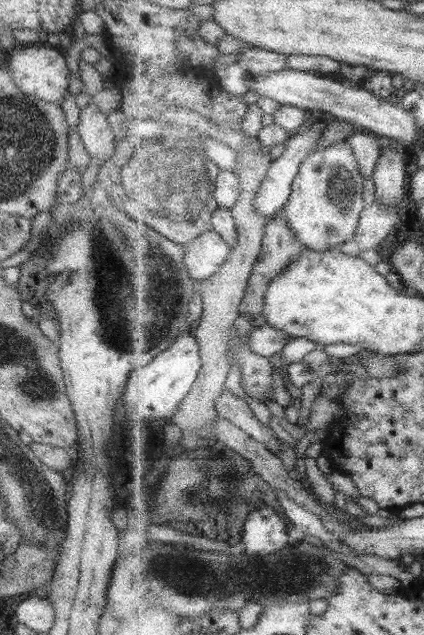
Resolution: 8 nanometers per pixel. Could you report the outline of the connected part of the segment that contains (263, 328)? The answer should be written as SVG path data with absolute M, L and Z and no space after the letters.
M261 324L251 333L249 346L255 354L272 360L291 340L286 332L270 324Z

